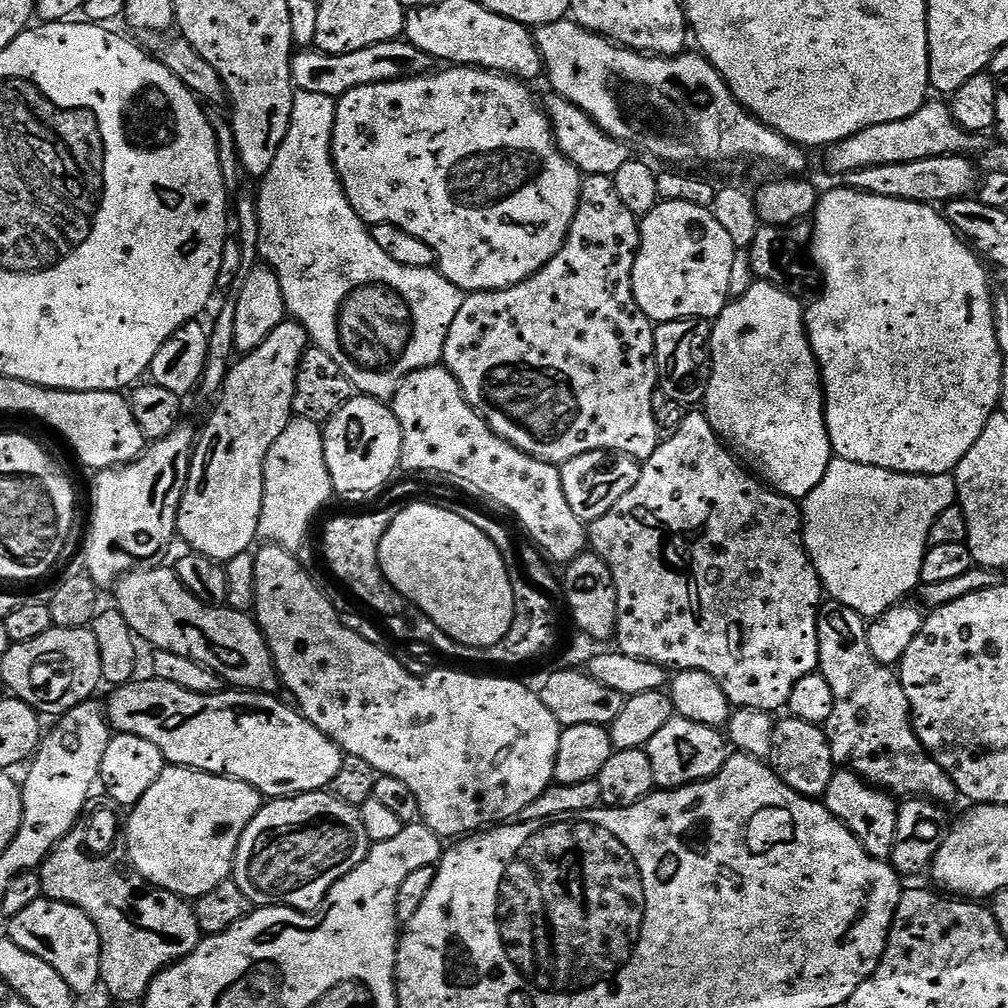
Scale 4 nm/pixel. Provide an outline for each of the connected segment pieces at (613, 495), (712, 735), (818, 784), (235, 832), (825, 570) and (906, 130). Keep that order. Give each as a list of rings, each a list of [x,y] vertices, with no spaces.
[[[587,452],[570,458],[559,465],[562,478],[562,490],[566,490],[566,502],[570,502],[570,510],[578,514],[578,518],[591,522],[602,518],[626,494],[626,490],[634,490],[634,482],[638,482],[641,465],[632,456],[621,452]]]
[[[679,718],[666,722],[666,726],[650,738],[646,751],[650,758],[650,770],[654,770],[654,785],[660,790],[684,788],[687,784],[710,779],[718,774],[730,755],[723,731]]]
[[[791,716],[778,720],[773,725],[768,760],[780,780],[795,792],[813,798],[823,797],[825,790],[829,788],[830,778],[836,771],[827,733],[819,725],[802,722]]]
[[[165,767],[164,773],[158,778],[158,782],[154,782],[154,786],[150,786],[150,790],[146,790],[146,794],[142,794],[142,798],[127,813],[127,816],[129,815],[128,820],[126,816],[126,847],[128,849],[128,860],[130,864],[133,864],[131,867],[134,869],[135,875],[142,877],[156,888],[165,888],[167,892],[175,892],[176,895],[185,898],[210,894],[210,890],[214,890],[214,886],[218,886],[222,881],[233,875],[232,864],[236,861],[238,842],[242,838],[246,826],[250,826],[250,822],[258,814],[261,806],[262,797],[260,792],[246,782],[231,780],[229,776],[215,776],[209,772],[197,772],[194,768]]]
[[[833,458],[826,478],[822,478],[802,502],[804,551],[812,559],[825,593],[865,618],[878,617],[911,597],[908,595],[911,592],[913,595],[921,585],[922,558],[930,547],[930,526],[934,526],[934,518],[938,518],[942,510],[953,507],[957,500],[956,482],[951,475],[915,476]]]
[[[932,98],[917,112],[910,114],[910,118],[886,122],[882,126],[870,126],[842,142],[828,145],[823,156],[825,155],[824,160],[828,163],[829,170],[834,175],[843,177],[847,173],[870,166],[905,164],[935,156],[973,154],[972,152],[982,151],[987,146],[988,139],[987,135],[968,132],[955,120],[951,107],[943,99]]]

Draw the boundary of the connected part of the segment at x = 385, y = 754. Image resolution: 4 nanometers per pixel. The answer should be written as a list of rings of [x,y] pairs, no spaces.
[[[271,542],[263,545],[261,552],[255,553],[254,560],[254,582],[256,583],[254,619],[263,632],[268,648],[272,652],[272,660],[276,663],[276,674],[281,685],[284,684],[292,691],[291,699],[298,705],[299,711],[303,712],[305,718],[322,734],[326,734],[347,755],[354,758],[363,758],[374,766],[374,770],[381,776],[398,778],[400,782],[406,782],[418,798],[420,807],[420,820],[428,828],[434,830],[441,838],[463,838],[469,834],[475,834],[489,826],[499,826],[505,822],[512,822],[519,817],[530,802],[534,802],[547,788],[553,787],[554,762],[558,754],[558,742],[562,726],[550,710],[542,702],[539,691],[527,688],[516,680],[507,680],[504,676],[471,676],[468,672],[455,672],[452,668],[436,668],[428,672],[424,677],[415,676],[407,672],[394,657],[388,652],[383,652],[376,644],[371,644],[364,636],[359,636],[352,628],[347,628],[340,621],[336,608],[324,597],[324,592],[308,577],[308,572],[295,560],[293,553],[287,548],[278,546]]]

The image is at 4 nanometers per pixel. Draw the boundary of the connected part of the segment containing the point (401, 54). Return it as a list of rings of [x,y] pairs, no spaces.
[[[404,38],[378,42],[374,46],[366,46],[350,54],[326,54],[311,46],[293,55],[292,82],[299,91],[339,98],[358,86],[422,76],[433,71],[433,68],[432,56],[418,50],[418,46],[408,43]]]

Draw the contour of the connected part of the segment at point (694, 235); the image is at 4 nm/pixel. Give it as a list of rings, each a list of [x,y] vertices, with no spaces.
[[[665,200],[640,220],[640,248],[636,251],[632,271],[634,298],[648,319],[656,324],[693,318],[715,321],[720,311],[728,305],[730,270],[734,270],[734,258],[737,255],[738,249],[711,208],[694,206],[690,202]]]

